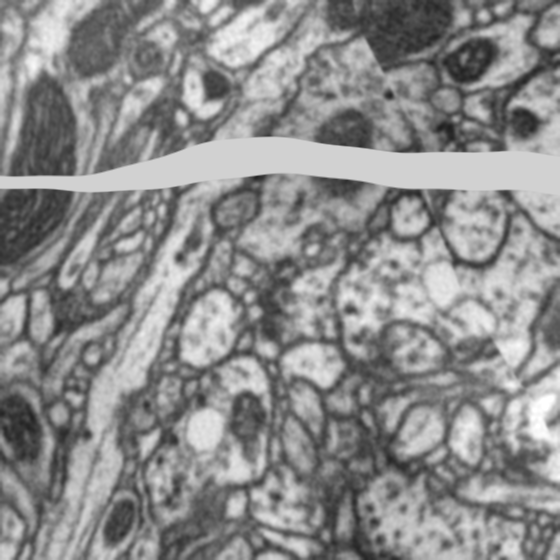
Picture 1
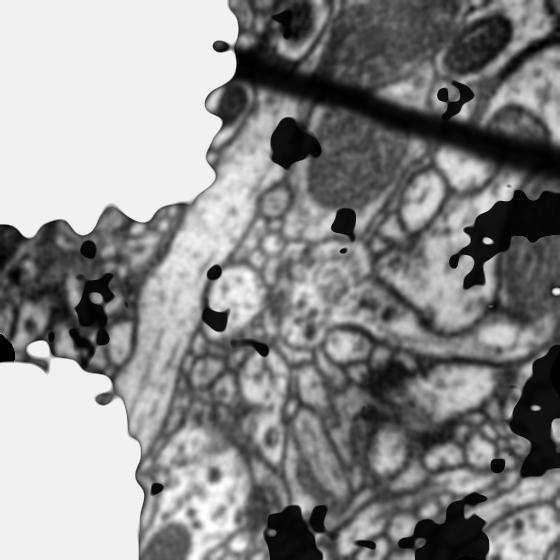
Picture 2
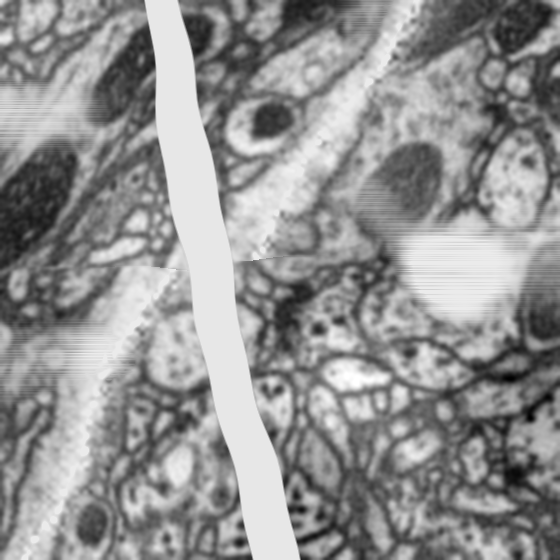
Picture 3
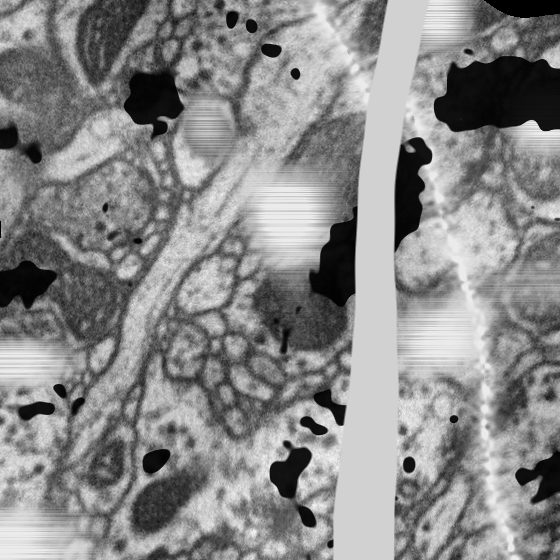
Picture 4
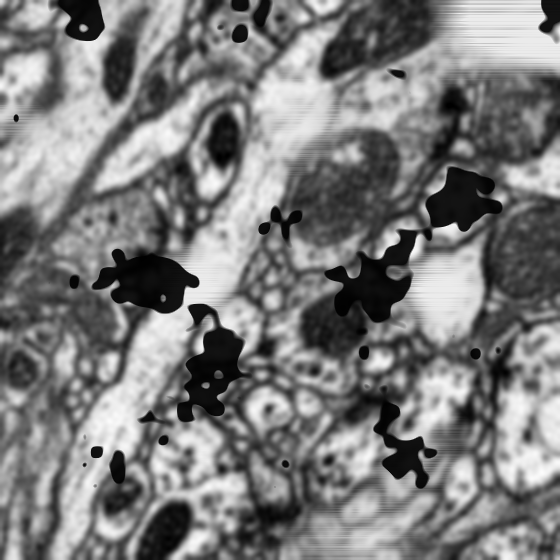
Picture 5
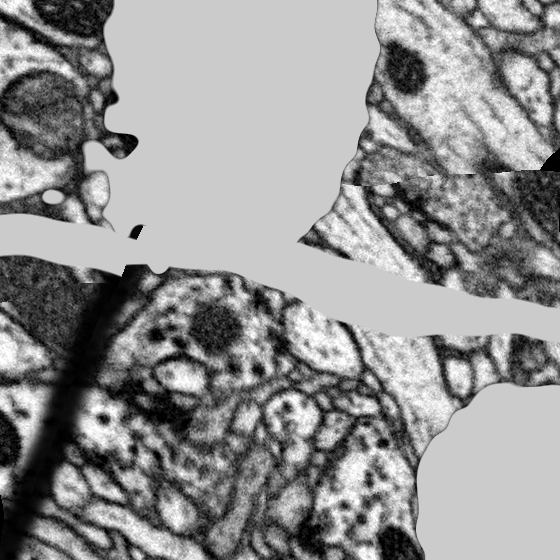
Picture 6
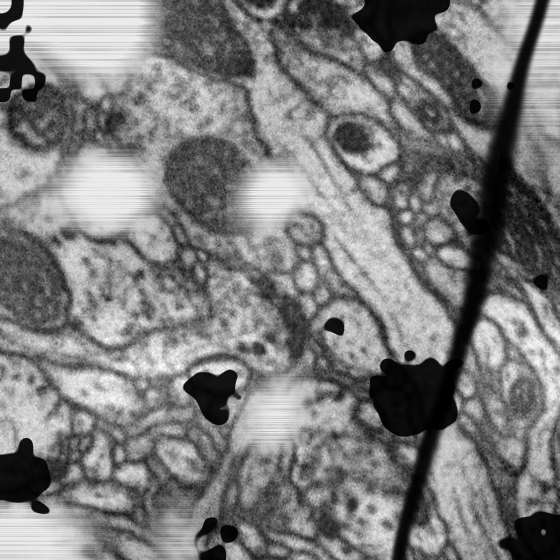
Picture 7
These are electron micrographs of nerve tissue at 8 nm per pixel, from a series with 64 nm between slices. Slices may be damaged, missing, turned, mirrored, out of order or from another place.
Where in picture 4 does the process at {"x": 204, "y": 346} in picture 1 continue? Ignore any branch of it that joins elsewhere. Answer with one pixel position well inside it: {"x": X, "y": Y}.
{"x": 205, "y": 289}

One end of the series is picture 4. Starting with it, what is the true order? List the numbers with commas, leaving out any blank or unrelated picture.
4, 5, 6, 2, 7, 3, 1

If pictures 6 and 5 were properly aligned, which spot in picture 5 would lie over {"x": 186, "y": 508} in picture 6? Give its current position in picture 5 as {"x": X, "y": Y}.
{"x": 360, "y": 490}

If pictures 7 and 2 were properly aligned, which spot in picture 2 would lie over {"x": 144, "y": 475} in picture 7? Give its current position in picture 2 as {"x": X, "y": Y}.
{"x": 435, "y": 456}

